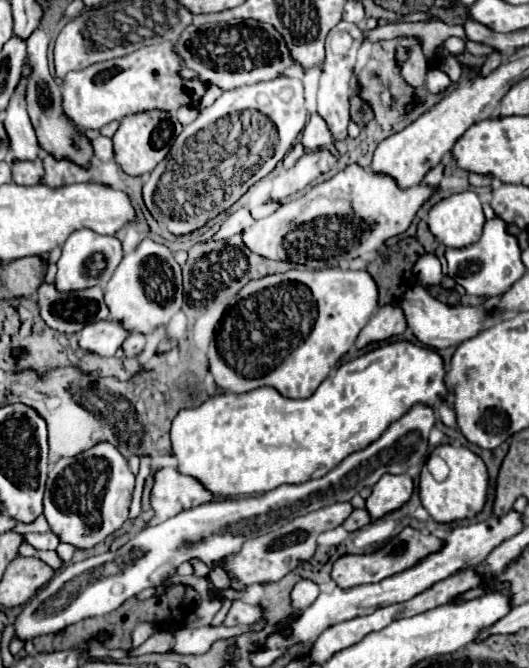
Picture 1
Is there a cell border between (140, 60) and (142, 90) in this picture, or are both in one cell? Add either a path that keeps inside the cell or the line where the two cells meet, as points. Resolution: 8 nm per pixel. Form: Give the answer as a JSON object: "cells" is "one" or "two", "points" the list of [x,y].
{"cells":"one","points":[[143,74]]}

